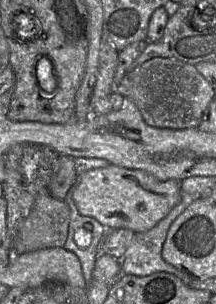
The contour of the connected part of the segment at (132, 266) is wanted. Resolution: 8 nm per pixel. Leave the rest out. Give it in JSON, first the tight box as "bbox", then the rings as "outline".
{"bbox":[119,192,200,285],"outline":[[[181,192],[181,200],[152,229],[144,233],[135,233],[131,244],[119,260],[122,274],[137,277],[149,276],[156,272],[167,272],[175,275],[183,283],[189,285],[192,280],[187,274],[178,270],[162,258],[162,248],[167,231],[173,221],[194,201],[200,199],[200,194]]]}

